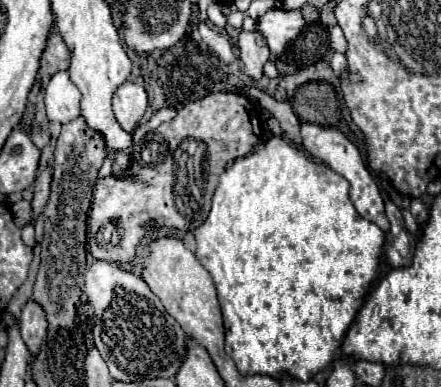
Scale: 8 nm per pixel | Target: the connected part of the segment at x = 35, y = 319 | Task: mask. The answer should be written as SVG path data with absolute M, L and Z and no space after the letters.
M27 301L19 319L19 329L31 357L35 357L41 349L41 343L47 337L47 321L45 321L45 311L41 309L41 305L37 305L35 301Z

